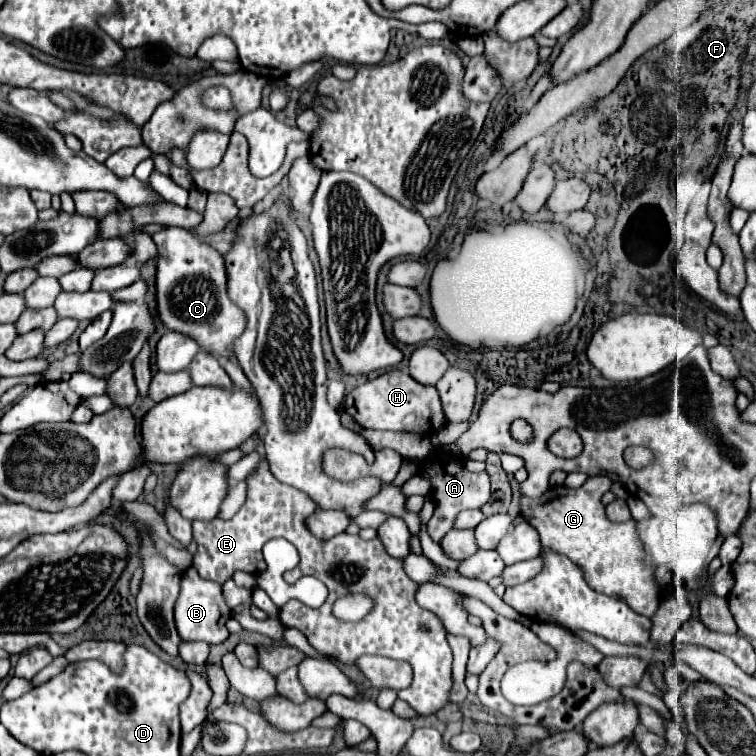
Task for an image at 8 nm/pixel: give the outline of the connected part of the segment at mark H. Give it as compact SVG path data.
M391 369L383 375L357 385L351 393L345 395L345 411L365 429L383 429L383 431L405 431L427 435L445 425L445 415L435 387L425 387L411 379L411 375Z

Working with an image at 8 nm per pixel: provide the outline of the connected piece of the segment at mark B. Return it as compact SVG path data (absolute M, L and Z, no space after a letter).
M189 567L181 575L181 591L179 599L175 601L175 625L183 641L205 641L205 643L221 643L227 639L229 631L225 621L229 617L229 607L223 599L221 585L201 579L195 567Z

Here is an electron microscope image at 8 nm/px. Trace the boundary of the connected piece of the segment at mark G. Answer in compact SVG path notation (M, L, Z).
M607 477L587 479L577 489L551 487L539 499L521 497L521 517L539 531L543 547L565 553L581 567L591 589L623 599L639 615L651 617L659 607L659 589L653 577L655 569L645 563L645 553L635 529L637 523L611 523L605 517L605 507L601 503L605 491L609 491Z

